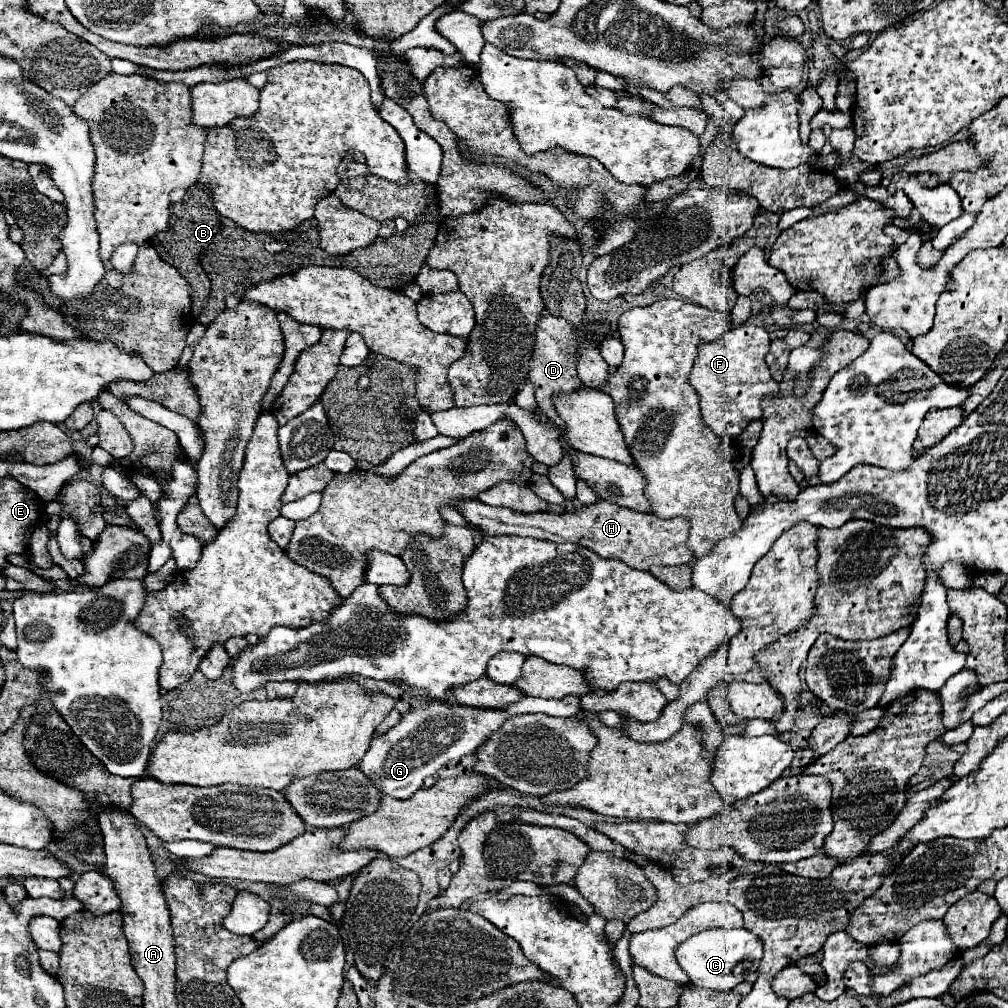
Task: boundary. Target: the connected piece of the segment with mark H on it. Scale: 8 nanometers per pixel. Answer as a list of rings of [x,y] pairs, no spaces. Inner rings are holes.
[[[598,499],[592,507],[582,507],[574,513],[536,513],[520,515],[504,507],[490,507],[480,501],[460,501],[456,509],[466,517],[466,521],[480,527],[486,535],[520,535],[534,539],[548,539],[556,543],[576,543],[582,545],[604,559],[624,561],[628,567],[638,571],[650,571],[652,565],[682,565],[692,561],[688,555],[688,521],[686,519],[656,519],[650,513],[630,511],[618,507],[616,503]]]

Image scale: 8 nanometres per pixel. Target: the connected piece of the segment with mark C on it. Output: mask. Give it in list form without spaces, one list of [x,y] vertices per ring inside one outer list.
[[[706,929],[700,931],[676,947],[676,961],[690,977],[692,985],[714,989],[714,991],[730,991],[738,983],[742,983],[750,973],[756,971],[762,959],[762,943],[748,929]]]

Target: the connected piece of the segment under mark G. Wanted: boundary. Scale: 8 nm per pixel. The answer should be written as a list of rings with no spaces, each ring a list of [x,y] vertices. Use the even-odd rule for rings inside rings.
[[[526,697],[520,703],[516,703],[516,707],[508,707],[508,711],[472,711],[470,707],[464,707],[456,701],[450,701],[450,705],[430,703],[412,709],[408,715],[402,717],[402,721],[396,727],[392,727],[380,737],[374,737],[366,755],[358,763],[358,769],[364,775],[368,775],[368,779],[380,793],[394,799],[410,799],[422,787],[426,777],[434,775],[450,759],[460,759],[468,753],[474,753],[476,747],[486,743],[490,735],[496,733],[498,727],[510,717],[522,713],[572,717],[580,711],[578,701],[578,697],[568,697],[560,701]]]

